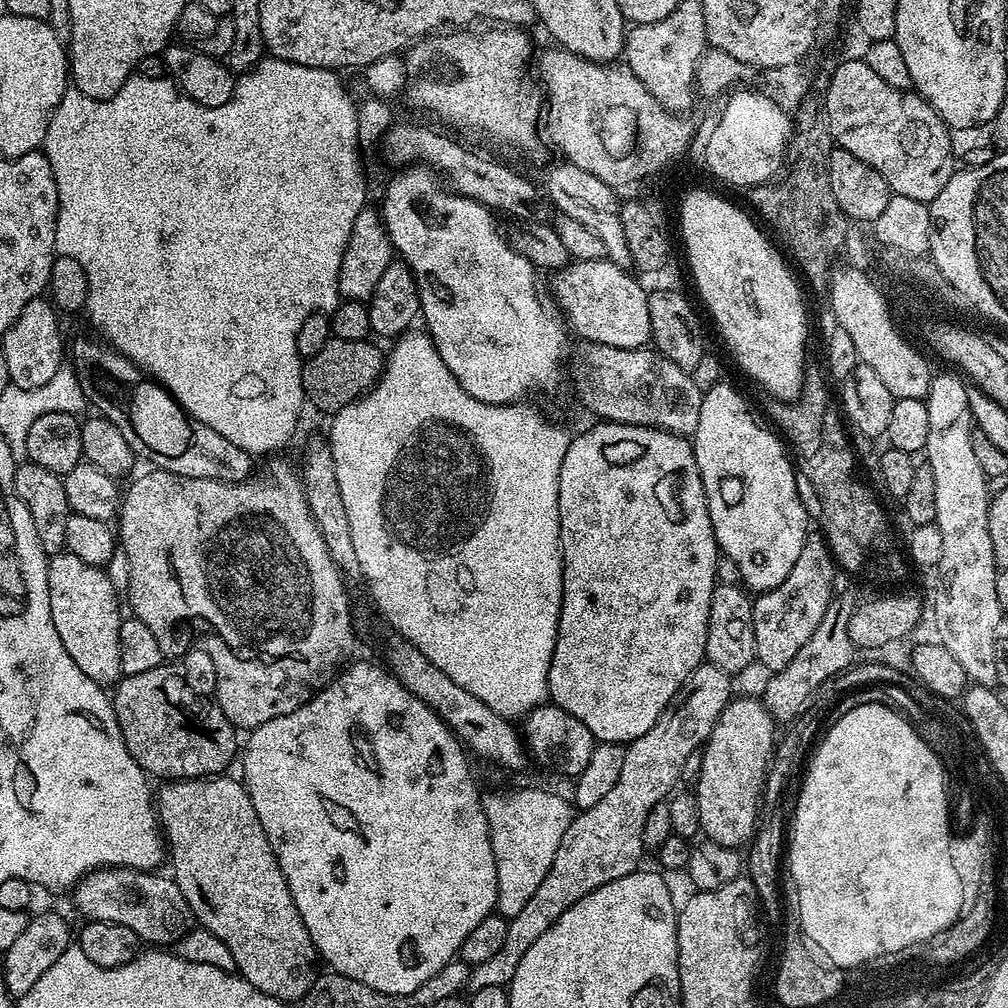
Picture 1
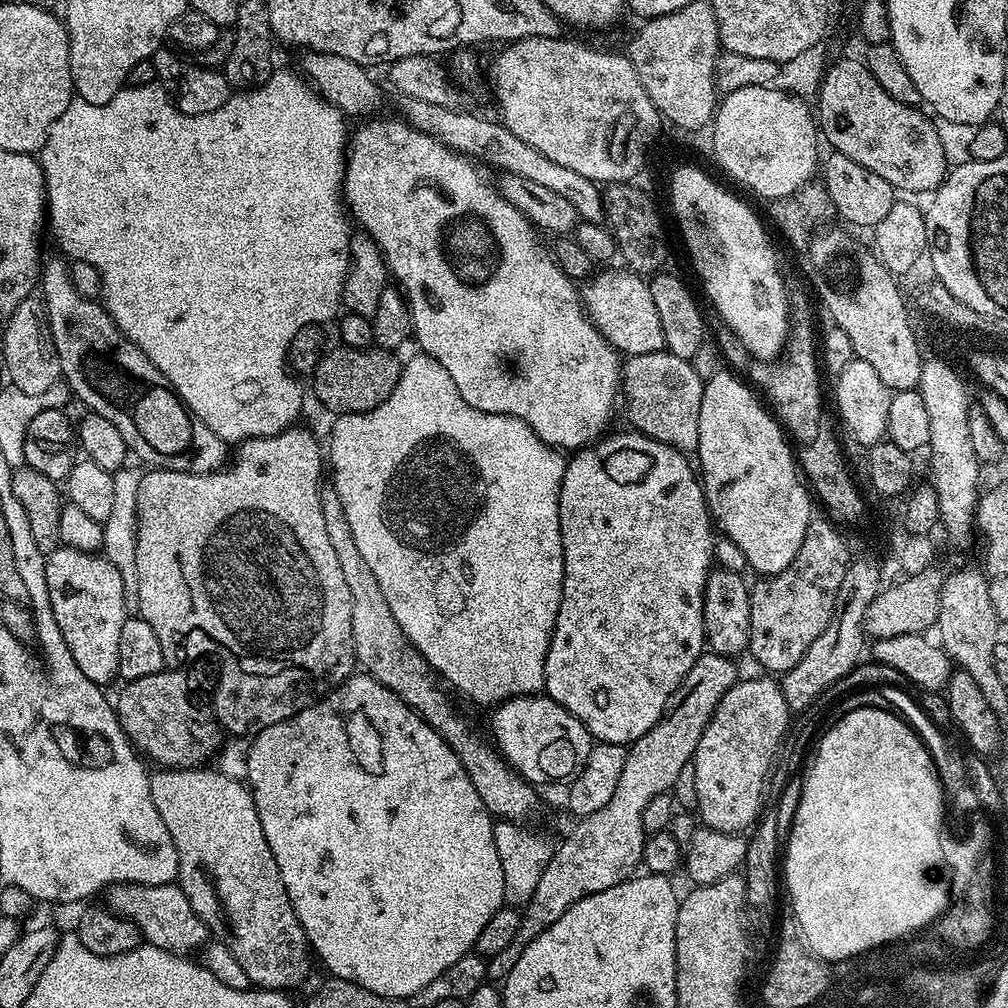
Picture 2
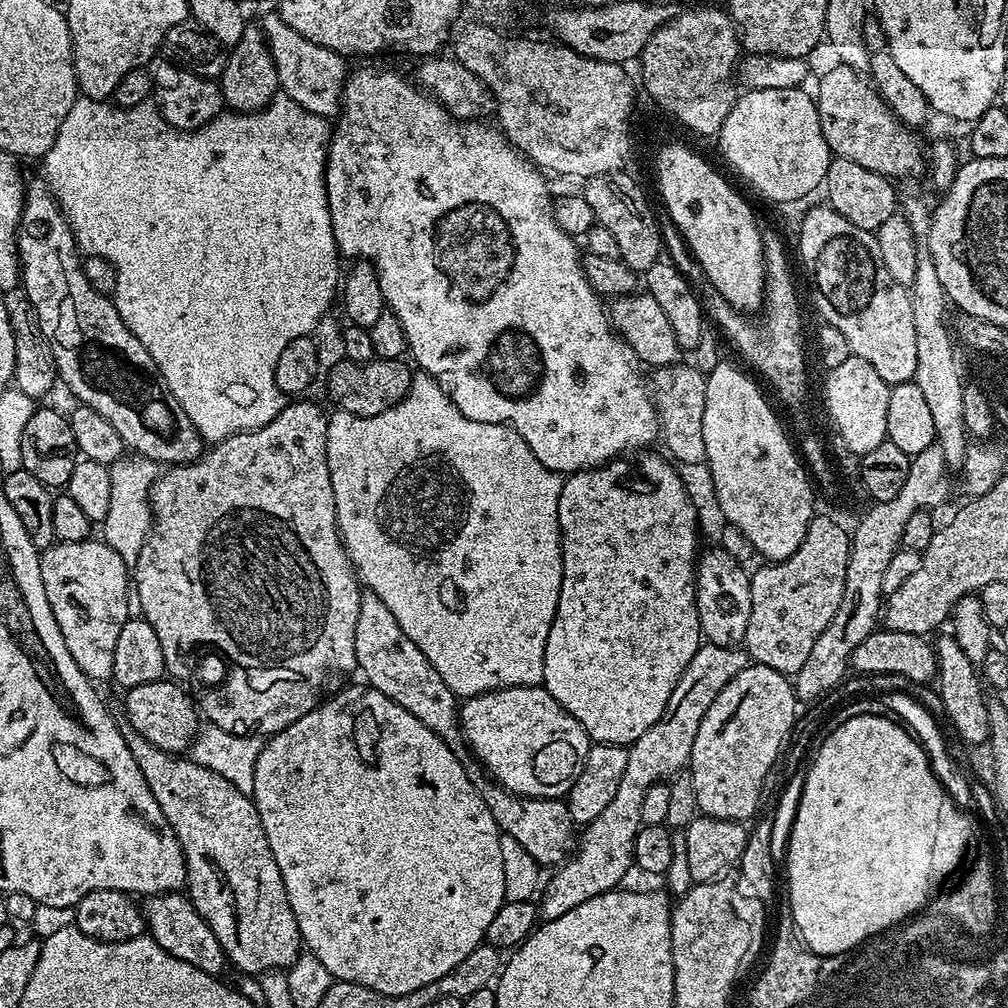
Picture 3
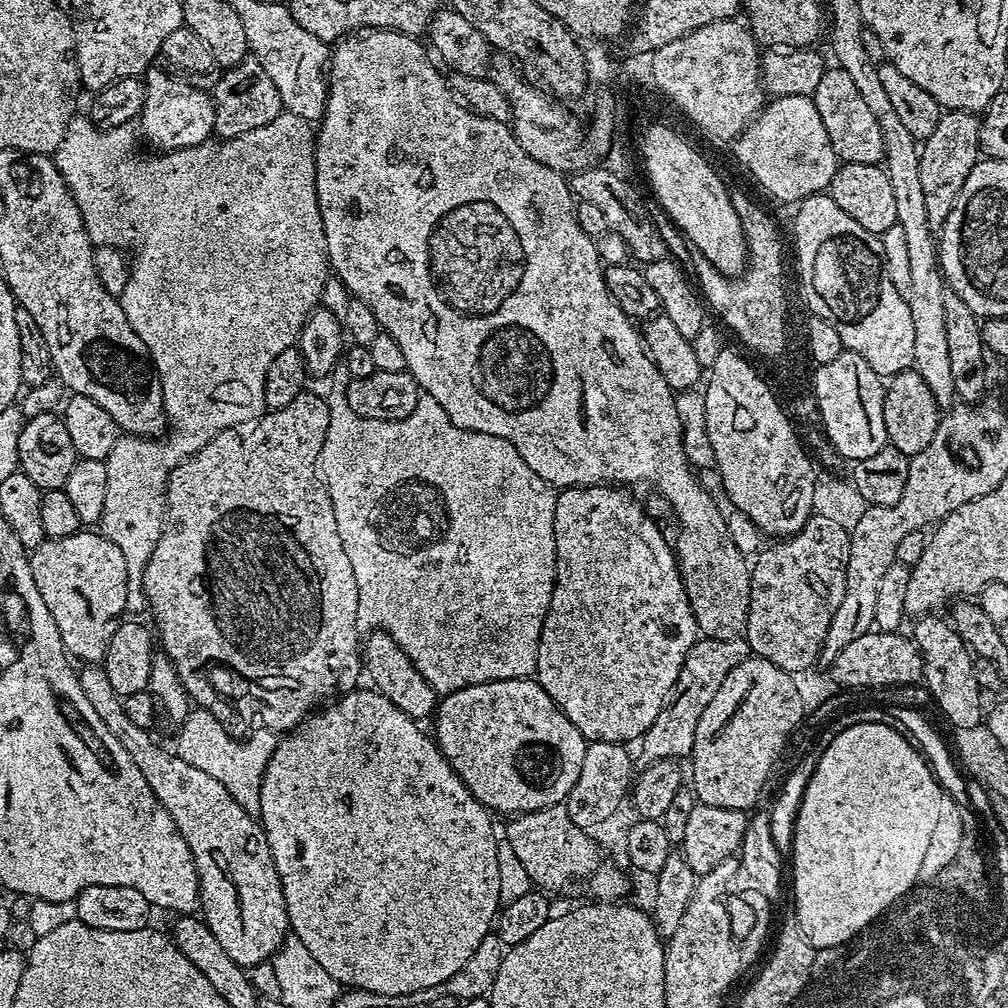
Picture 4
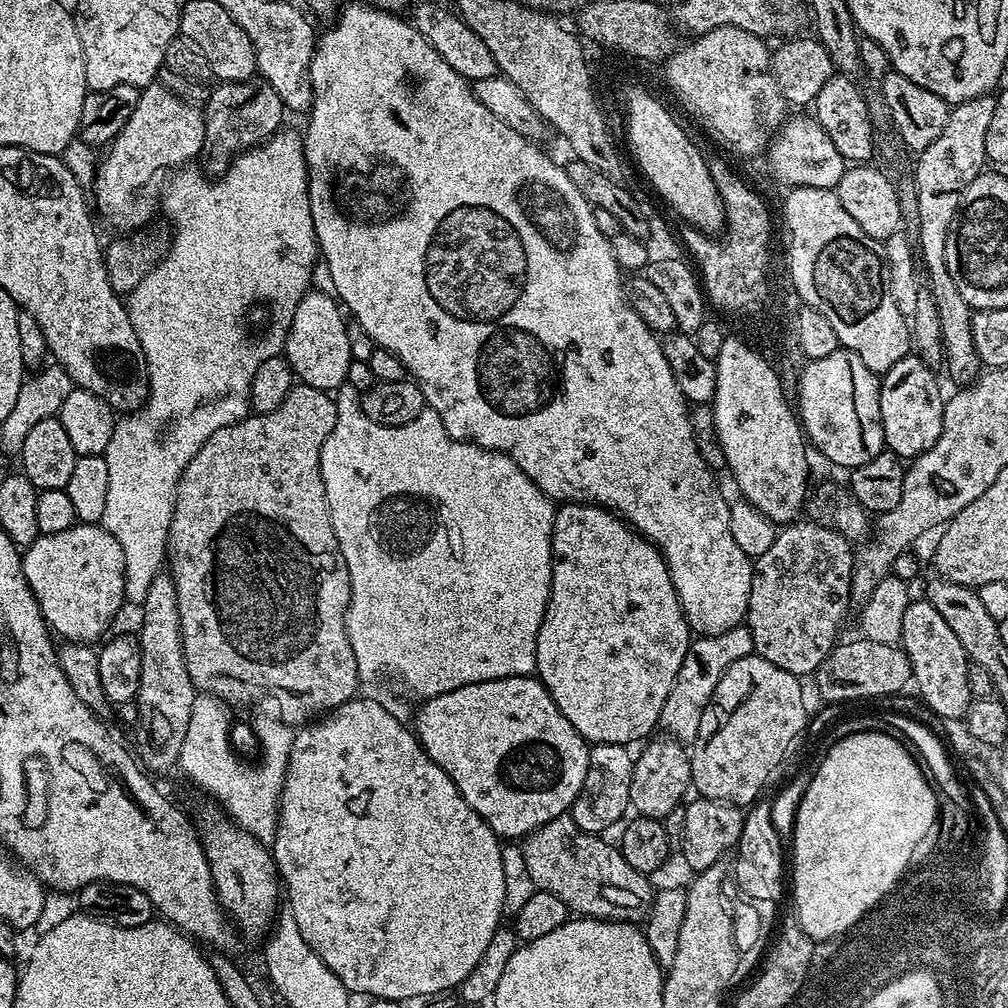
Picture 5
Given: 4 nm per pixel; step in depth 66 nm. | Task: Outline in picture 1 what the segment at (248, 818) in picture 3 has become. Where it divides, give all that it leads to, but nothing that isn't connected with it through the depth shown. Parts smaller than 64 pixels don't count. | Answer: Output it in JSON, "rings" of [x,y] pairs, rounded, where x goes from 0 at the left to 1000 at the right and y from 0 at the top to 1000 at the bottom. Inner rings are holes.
{"rings":[[[219,768],[197,774],[172,774],[164,777],[163,783],[154,791],[153,801],[157,807],[157,816],[165,830],[166,840],[169,842],[169,857],[171,853],[171,861],[175,864],[173,872],[177,883],[181,883],[181,891],[185,891],[187,904],[192,910],[193,916],[197,920],[208,923],[208,927],[212,927],[212,931],[220,931],[220,935],[224,935],[228,946],[232,946],[234,964],[241,968],[244,974],[248,974],[248,978],[252,978],[260,986],[270,988],[274,992],[297,994],[306,985],[308,978],[314,970],[315,945],[300,915],[300,907],[296,907],[296,899],[292,899],[292,891],[288,887],[284,871],[276,859],[276,851],[264,831],[264,823],[260,823],[260,815],[256,815],[256,808],[252,808],[252,796],[248,796],[248,788],[241,777],[237,773],[229,774],[228,771],[229,769]]]}

